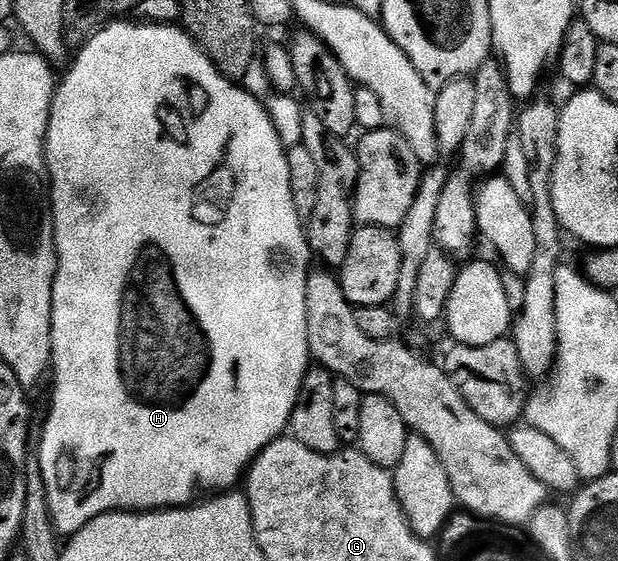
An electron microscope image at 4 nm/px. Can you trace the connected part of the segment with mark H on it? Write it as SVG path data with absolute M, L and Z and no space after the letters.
M113 21L113 22L111 22L111 23L109 23L109 24L107 24L107 25L105 25L105 26L103 26L103 27L101 27L101 28L99 28L99 30L97 30L97 31L96 31L96 32L95 32L95 34L93 34L93 36L92 36L92 38L91 38L91 39L89 39L89 40L87 40L87 42L85 42L85 43L84 43L84 44L83 44L83 46L81 46L81 47L80 47L80 48L79 48L79 51L80 51L80 56L78 56L78 57L77 57L77 59L76 59L76 60L74 60L74 61L73 61L73 63L72 63L72 68L70 68L70 69L69 69L69 71L68 71L68 72L66 72L66 73L65 73L65 75L64 75L64 80L63 80L63 79L62 79L62 78L61 78L61 79L60 79L60 80L59 80L59 83L58 83L58 86L57 86L57 88L56 88L56 94L55 94L55 95L53 95L53 97L52 97L52 108L51 108L51 109L50 109L50 117L49 117L49 118L48 118L48 136L47 136L47 137L46 137L46 141L45 141L45 142L44 142L44 154L45 154L45 156L46 156L46 158L47 158L47 161L48 161L48 178L49 178L49 180L50 180L50 194L51 194L51 197L52 197L52 224L53 224L53 225L54 225L54 233L55 233L55 234L56 234L56 254L57 254L57 256L56 256L56 280L55 280L55 281L54 281L54 289L53 289L53 290L52 290L52 366L51 366L51 368L50 368L50 371L51 371L51 374L52 374L52 375L53 375L53 376L54 376L54 375L55 375L55 374L56 374L56 388L54 388L54 389L53 389L53 391L52 391L52 408L50 408L50 409L49 409L49 411L48 411L48 420L46 420L46 421L45 421L45 423L44 423L44 432L42 432L42 433L41 433L41 435L40 435L40 456L38 456L38 462L39 462L39 464L40 464L40 475L41 475L41 477L43 477L43 479L44 479L44 484L45 484L45 485L46 485L46 497L47 497L47 498L48 498L48 504L49 504L49 505L50 505L50 513L51 513L51 514L52 514L52 523L53 523L53 525L55 525L55 527L56 527L56 530L57 530L57 532L59 532L59 534L60 534L60 535L61 535L61 536L64 536L64 537L71 537L71 536L73 536L73 535L75 535L75 534L76 534L76 532L78 532L78 531L80 531L80 530L82 530L82 528L83 528L83 527L84 527L84 526L86 526L86 524L87 524L87 523L89 523L89 522L90 522L90 520L92 520L92 519L96 519L96 518L97 518L97 517L99 517L99 516L100 516L100 515L109 515L109 514L110 514L110 512L112 512L112 511L158 511L158 510L161 510L161 509L167 509L167 508L170 508L170 507L187 507L187 506L189 506L189 504L191 504L191 503L192 503L192 502L193 502L193 500L195 500L195 499L196 499L196 498L197 498L197 495L196 495L196 490L198 490L198 489L199 489L199 487L205 487L205 489L206 489L206 490L208 490L208 491L212 491L212 492L208 492L208 493L224 493L224 492L227 492L227 491L228 491L228 490L229 490L229 489L232 489L232 488L235 488L235 487L232 487L232 486L234 486L234 485L235 485L235 483L236 483L236 482L238 482L238 481L239 481L239 479L240 479L240 482L241 482L241 480L243 480L243 479L244 479L244 478L245 478L245 475L246 475L246 472L247 472L247 470L248 470L248 468L249 468L249 467L251 467L251 465L252 465L252 463L253 463L253 462L254 462L254 460L255 460L255 459L256 459L256 458L258 458L258 457L259 457L259 455L260 455L260 454L261 454L261 453L262 453L262 452L263 452L263 451L264 451L264 450L265 450L265 449L266 449L266 448L268 448L268 446L270 446L270 445L271 445L271 444L272 444L272 442L273 442L273 441L274 441L274 440L276 440L276 439L278 439L278 438L281 438L281 436L283 436L283 435L284 435L284 434L285 434L285 432L287 432L287 431L288 431L288 430L289 430L289 427L290 427L290 424L291 424L291 422L292 422L292 414L293 414L293 413L294 413L294 409L295 409L295 408L296 408L296 402L297 402L297 401L298 401L298 400L299 400L299 399L300 399L300 390L301 390L301 389L302 389L302 381L303 381L303 380L304 380L304 378L305 378L305 377L306 377L306 373L307 373L307 372L308 372L308 368L309 368L309 366L310 366L310 352L309 352L309 350L308 350L308 322L307 322L307 321L306 321L306 281L307 281L307 280L308 280L308 272L309 272L309 270L310 270L310 264L308 264L308 259L309 259L309 260L310 260L310 248L309 248L309 245L308 245L308 232L307 232L307 230L306 230L306 223L305 223L305 220L304 220L304 219L303 219L303 218L302 218L302 216L300 216L300 214L299 214L299 213L298 213L298 209L297 209L297 208L296 208L296 206L295 206L295 205L294 205L294 193L293 193L293 192L292 192L292 190L291 190L291 189L290 189L290 165L289 165L289 164L288 164L288 153L287 153L287 150L286 150L286 148L285 148L285 146L284 146L284 143L283 143L283 142L282 142L282 141L281 141L281 139L280 139L280 137L279 137L279 135L278 135L278 129L276 129L276 128L275 128L275 127L274 127L274 121L270 121L270 113L266 113L266 109L265 109L265 108L264 108L264 105L263 105L263 103L259 103L259 102L258 102L258 100L256 100L256 98L254 98L254 97L253 97L253 96L252 96L252 95L251 95L251 94L250 94L250 93L249 93L249 91L247 91L247 90L246 90L246 89L245 89L245 87L244 87L244 86L243 86L243 85L241 85L241 84L240 84L240 83L239 83L239 82L236 82L236 81L233 81L233 80L230 80L230 79L227 79L227 78L226 78L226 77L225 77L225 76L224 76L224 75L221 75L221 74L220 74L220 70L218 70L218 69L217 69L217 68L216 68L216 66L215 66L215 65L213 65L213 64L212 64L212 62L211 62L211 61L210 61L210 57L209 57L209 56L208 56L208 55L207 55L207 54L206 54L206 53L205 53L205 51L203 51L203 49L202 49L202 48L200 48L200 47L199 47L199 46L198 46L198 44L196 44L196 40L195 40L195 39L193 39L193 38L192 38L192 36L191 36L191 35L189 35L189 34L188 34L188 32L187 32L187 31L185 31L185 30L183 30L183 29L181 29L181 28L180 28L180 27L179 27L179 26L176 26L176 25L165 25L165 24L163 24L163 23L142 23L142 22L139 22L139 21Z

